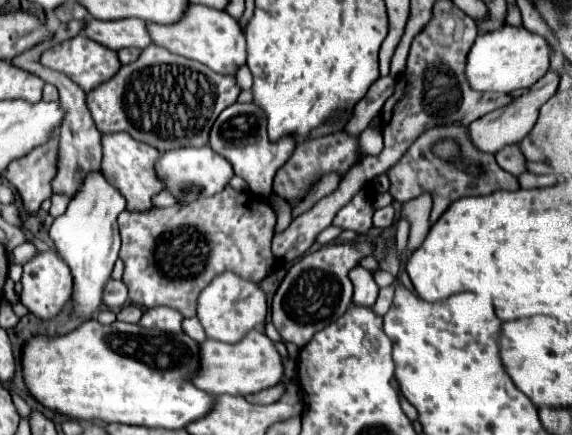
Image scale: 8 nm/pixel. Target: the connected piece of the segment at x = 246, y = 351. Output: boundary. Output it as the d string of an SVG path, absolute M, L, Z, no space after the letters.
M252 330L238 344L224 344L216 340L200 342L200 372L196 372L196 380L192 380L200 390L212 394L230 394L230 396L246 396L260 392L264 388L276 386L284 380L284 368L280 354L274 348L274 342L262 332Z

